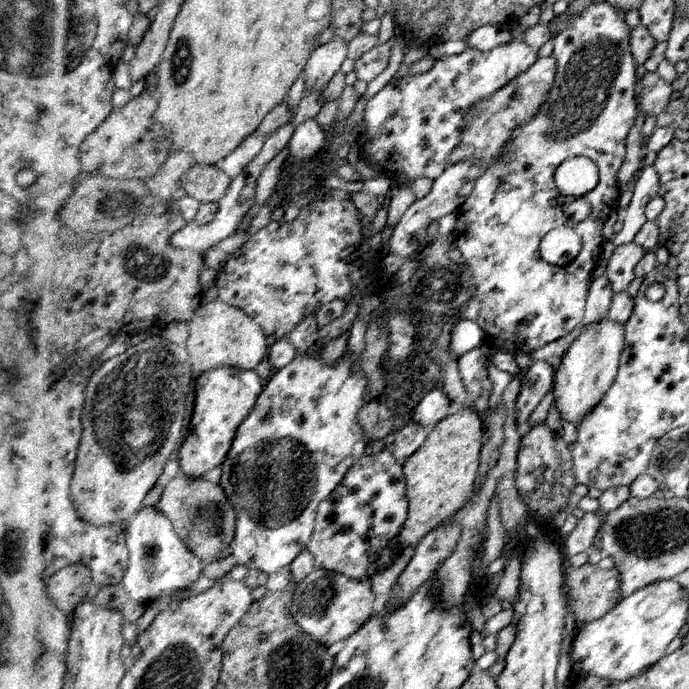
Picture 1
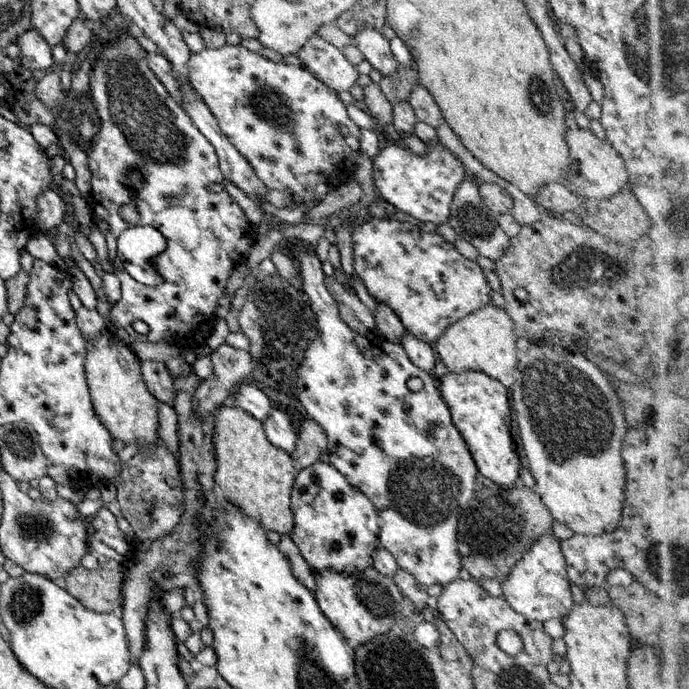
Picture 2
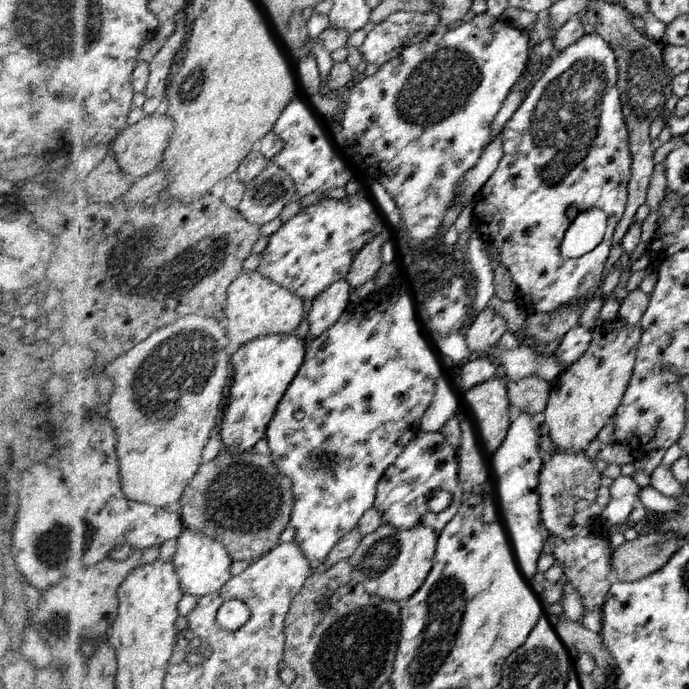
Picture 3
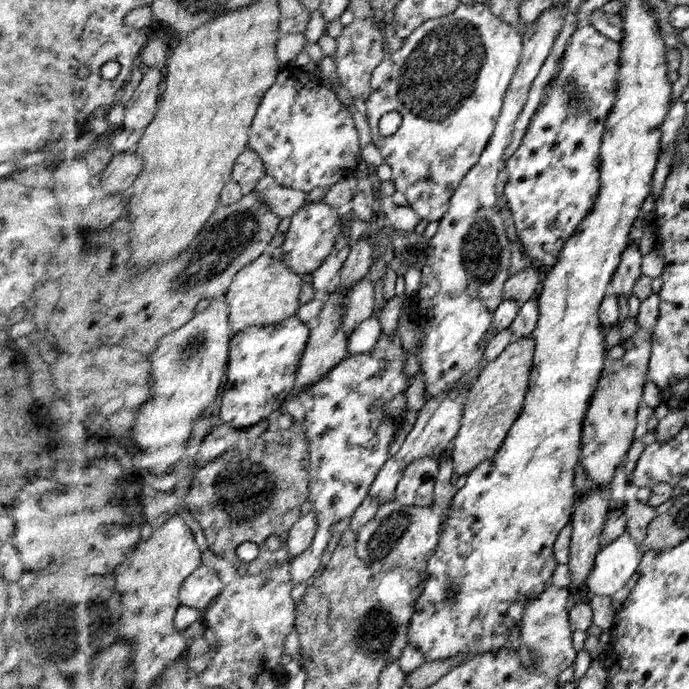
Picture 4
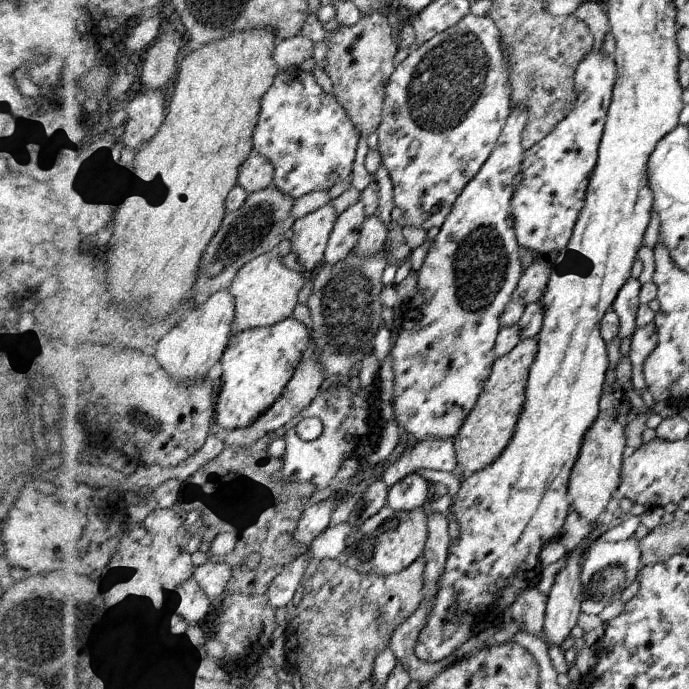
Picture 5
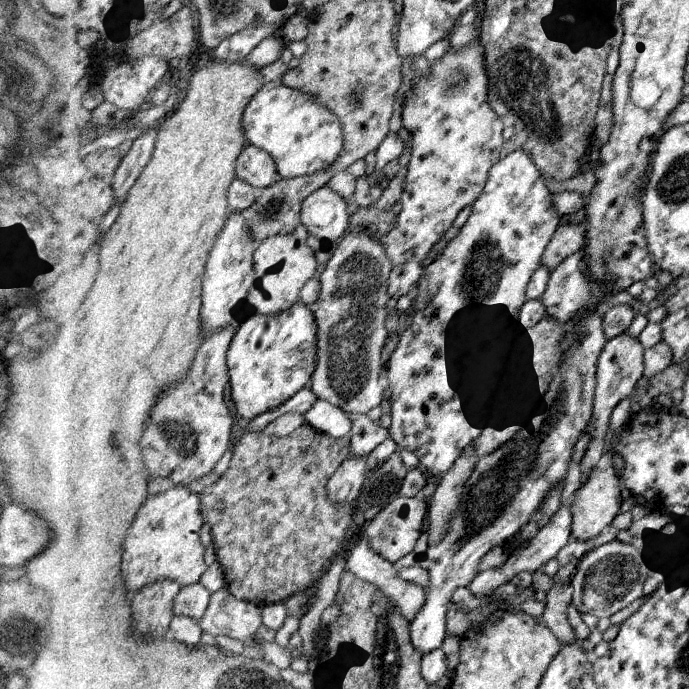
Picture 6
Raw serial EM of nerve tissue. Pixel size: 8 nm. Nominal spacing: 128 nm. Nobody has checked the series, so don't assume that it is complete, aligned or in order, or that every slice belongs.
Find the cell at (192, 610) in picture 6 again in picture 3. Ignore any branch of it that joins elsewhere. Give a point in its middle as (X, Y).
(204, 564)

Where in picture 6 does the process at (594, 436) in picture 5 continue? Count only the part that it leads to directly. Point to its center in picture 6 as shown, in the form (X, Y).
(598, 502)

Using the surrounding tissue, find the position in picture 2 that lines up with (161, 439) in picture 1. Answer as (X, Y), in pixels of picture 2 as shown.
(541, 454)

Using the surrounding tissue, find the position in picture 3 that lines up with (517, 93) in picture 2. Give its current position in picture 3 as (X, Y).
(223, 63)

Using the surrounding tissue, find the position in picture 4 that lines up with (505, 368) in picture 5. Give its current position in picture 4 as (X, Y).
(510, 354)

